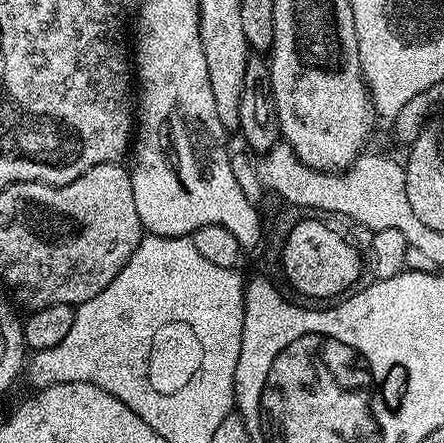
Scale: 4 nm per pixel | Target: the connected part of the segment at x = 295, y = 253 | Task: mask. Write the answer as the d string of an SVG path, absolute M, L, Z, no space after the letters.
M300 219L285 239L282 267L288 283L297 292L307 297L338 298L360 284L359 272L363 267L365 269L365 261L359 258L358 251L337 230L330 229L325 222Z

